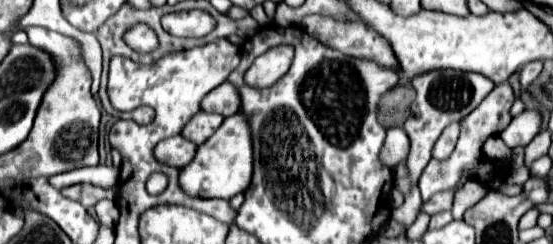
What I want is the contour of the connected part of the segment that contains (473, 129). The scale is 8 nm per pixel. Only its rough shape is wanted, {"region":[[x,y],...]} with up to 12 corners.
{"region":[[509,82],[461,120],[447,160],[431,160],[419,178],[423,202],[455,190],[463,172],[483,184],[505,168],[483,144],[511,122]]}

